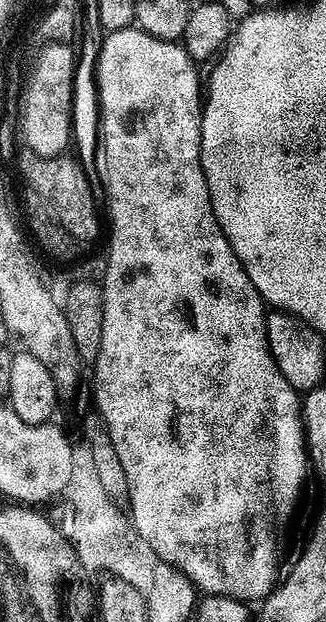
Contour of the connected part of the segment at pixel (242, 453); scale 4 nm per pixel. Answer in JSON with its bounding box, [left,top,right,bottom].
[94,28,310,604]

